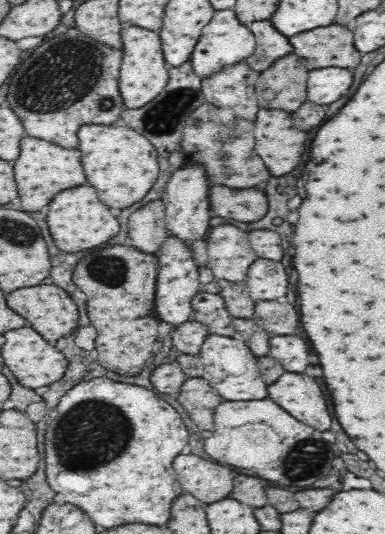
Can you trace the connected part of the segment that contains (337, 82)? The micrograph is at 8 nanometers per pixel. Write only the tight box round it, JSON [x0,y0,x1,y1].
[308,68,352,104]

